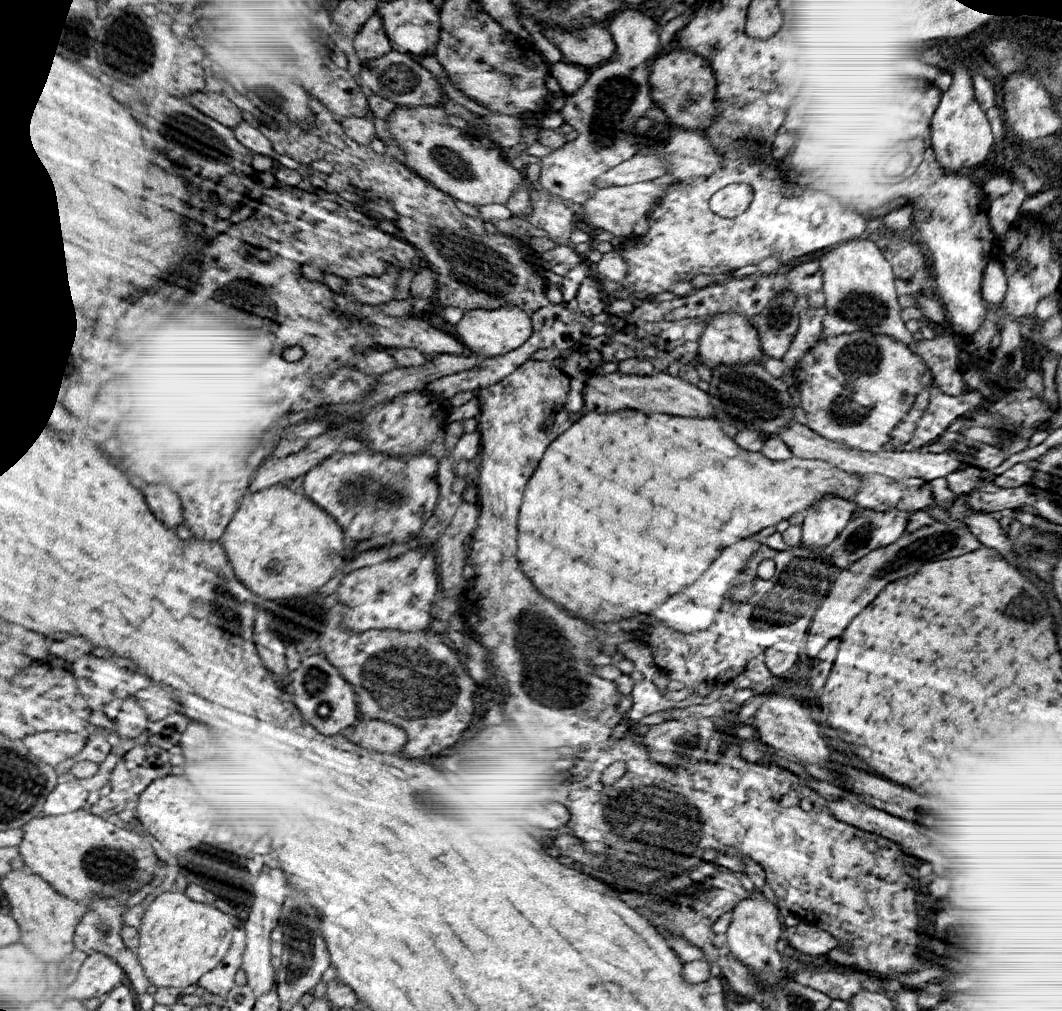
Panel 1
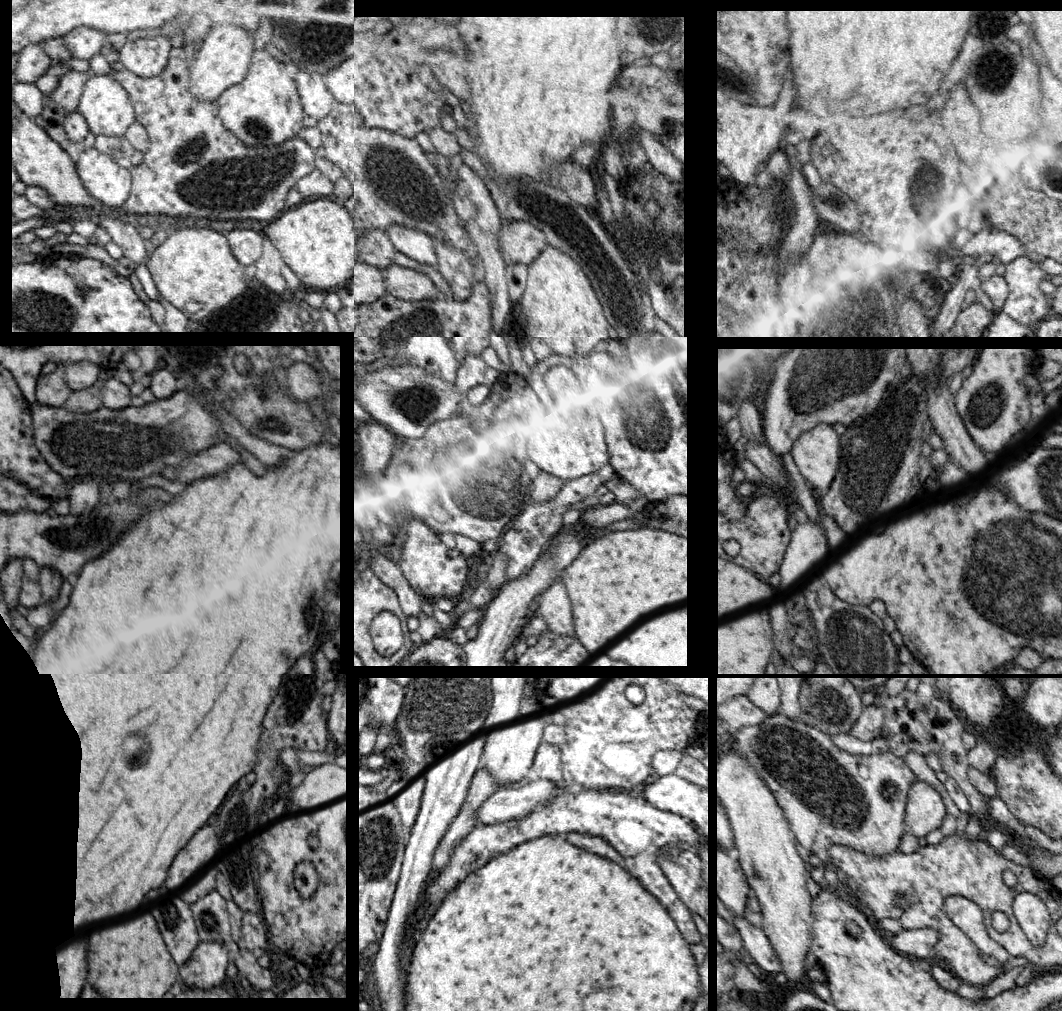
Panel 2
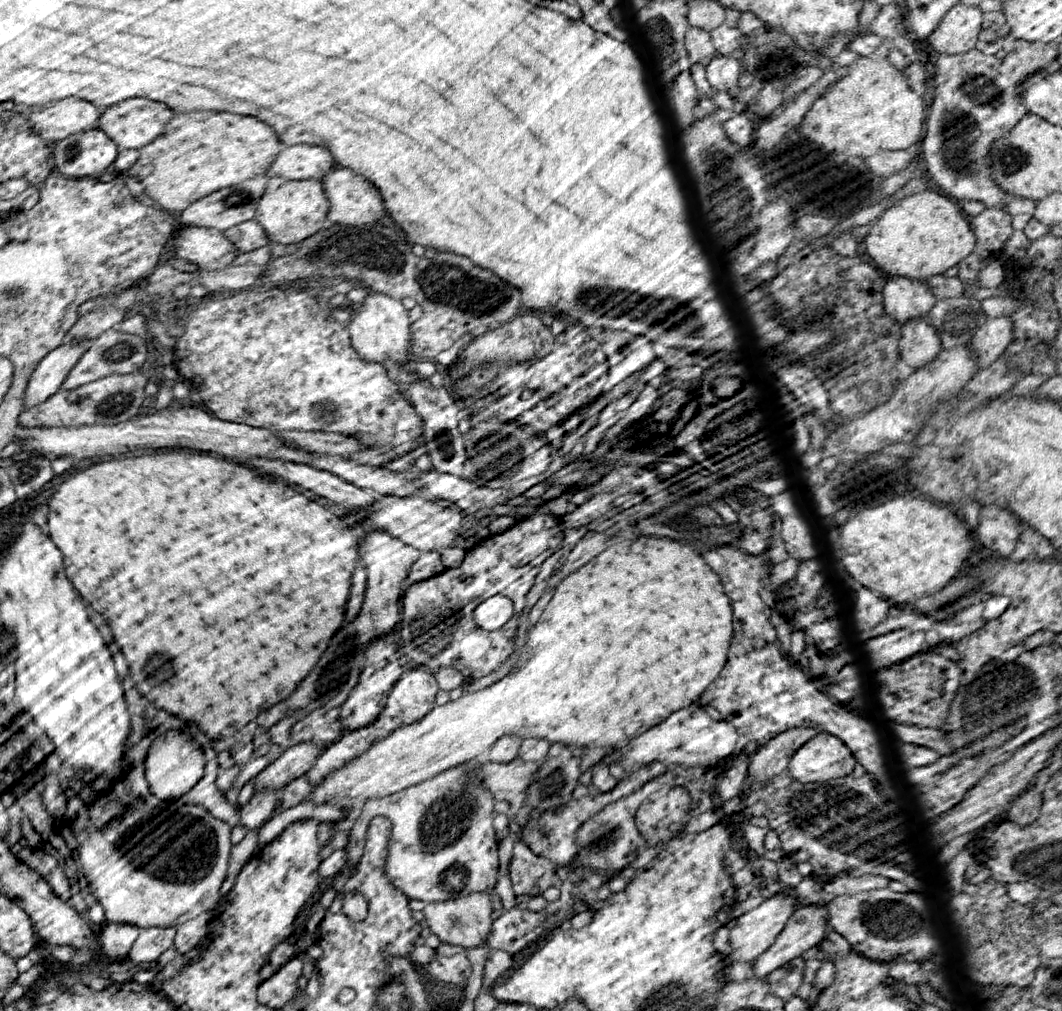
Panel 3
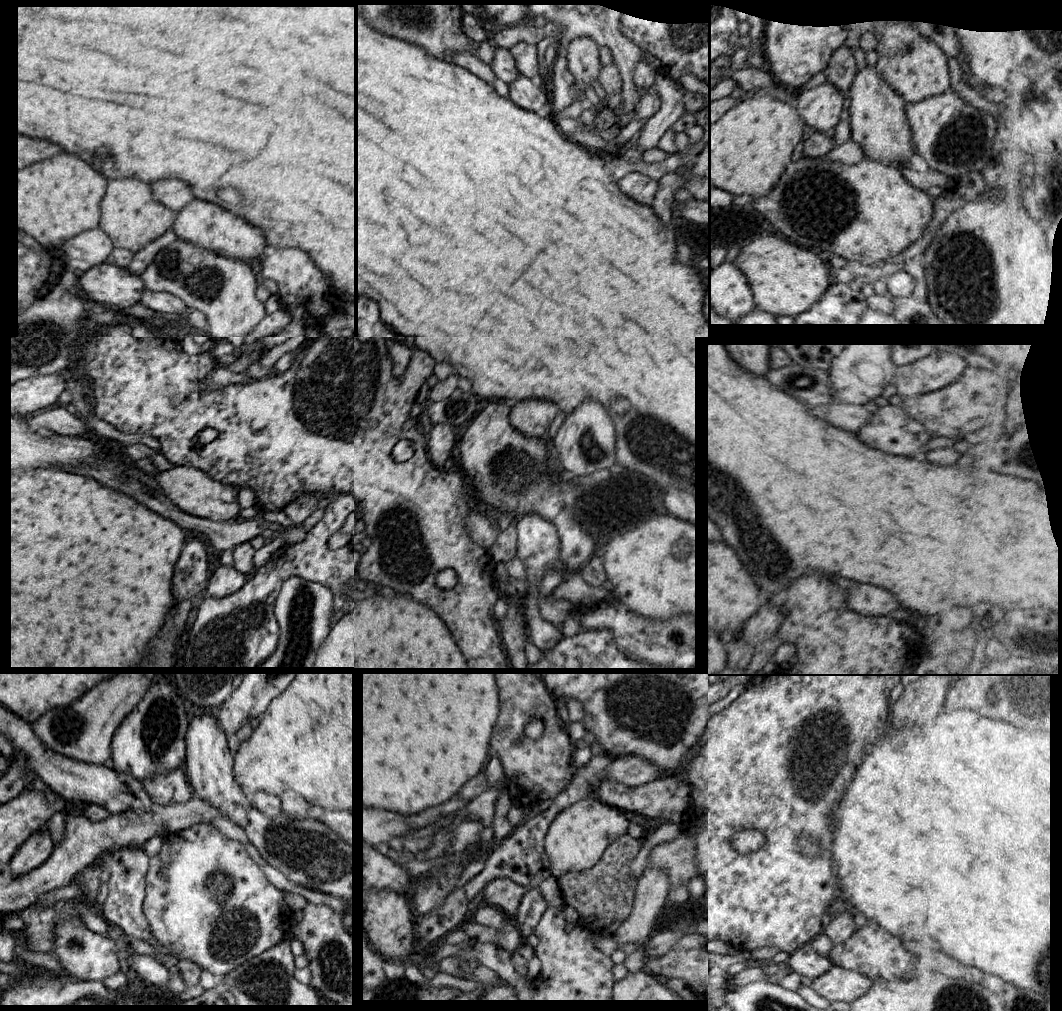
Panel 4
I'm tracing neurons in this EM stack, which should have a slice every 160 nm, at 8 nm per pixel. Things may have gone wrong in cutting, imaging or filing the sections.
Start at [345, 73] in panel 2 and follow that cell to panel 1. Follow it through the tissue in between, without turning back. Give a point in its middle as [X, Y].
[52, 747]

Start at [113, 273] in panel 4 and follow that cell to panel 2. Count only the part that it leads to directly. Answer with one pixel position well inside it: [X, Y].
[210, 963]

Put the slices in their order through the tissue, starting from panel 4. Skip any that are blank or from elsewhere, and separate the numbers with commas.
4, 1, 3, 2

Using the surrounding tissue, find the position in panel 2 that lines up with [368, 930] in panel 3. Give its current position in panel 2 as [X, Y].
[940, 897]

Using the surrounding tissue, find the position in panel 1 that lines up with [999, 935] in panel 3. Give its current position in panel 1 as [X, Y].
[268, 101]

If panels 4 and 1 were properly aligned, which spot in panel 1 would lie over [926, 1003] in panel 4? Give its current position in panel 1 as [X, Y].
[165, 66]

